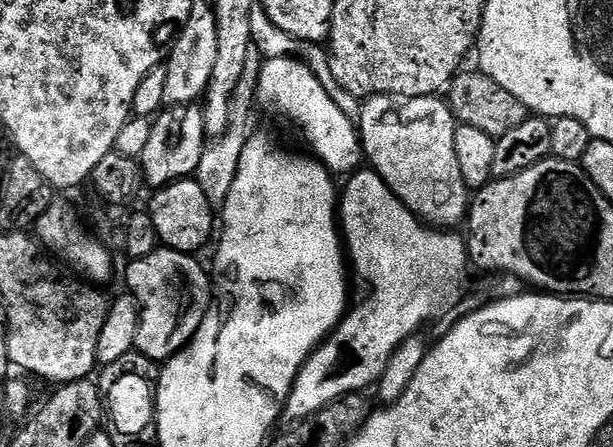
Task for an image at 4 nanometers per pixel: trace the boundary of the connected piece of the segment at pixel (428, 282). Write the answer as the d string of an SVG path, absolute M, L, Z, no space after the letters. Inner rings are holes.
M360 169L346 180L347 188L342 188L341 198L337 203L337 219L341 224L341 239L345 244L346 254L349 256L349 267L352 272L355 271L361 278L367 282L367 287L371 292L360 301L359 304L352 306L347 314L343 316L342 323L335 326L334 331L312 351L311 355L303 362L303 368L299 370L299 375L295 379L295 383L291 387L291 392L287 398L287 406L285 408L286 418L291 418L291 421L306 421L311 416L316 415L321 409L325 409L331 403L338 403L344 395L352 393L363 393L368 389L374 388L379 382L381 373L385 373L385 365L389 365L389 357L393 357L393 353L402 345L410 335L416 334L420 330L419 326L426 321L431 315L431 310L435 307L435 275L455 275L458 271L468 270L469 260L467 258L467 244L462 238L459 239L447 229L432 229L423 220L416 218L413 212L407 208L400 199L391 192L385 185L385 181L376 171L370 169Z

